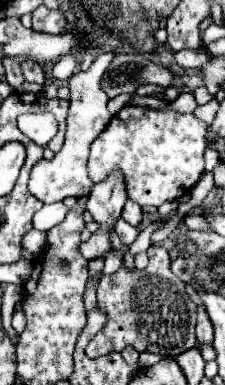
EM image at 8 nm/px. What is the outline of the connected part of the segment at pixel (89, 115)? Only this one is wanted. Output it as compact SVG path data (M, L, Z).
M101 53L95 63L87 71L79 71L69 79L69 89L71 89L71 109L67 117L67 133L65 133L65 143L63 149L51 159L39 161L29 179L29 191L41 199L43 203L55 203L63 201L65 197L85 197L91 191L93 181L87 177L87 157L89 157L89 145L93 139L107 127L111 121L111 113L107 111L107 93L101 87L103 73L113 61L113 53Z

